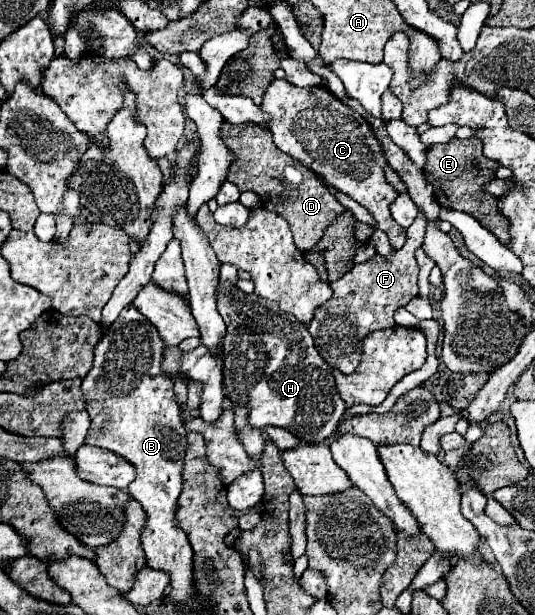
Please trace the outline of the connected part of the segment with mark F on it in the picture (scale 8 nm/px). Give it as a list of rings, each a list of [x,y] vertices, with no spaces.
[[[418,212],[414,224],[406,230],[408,240],[400,250],[394,250],[388,258],[376,252],[370,260],[354,264],[352,270],[330,284],[334,296],[314,310],[314,316],[306,326],[314,338],[316,350],[328,362],[328,366],[338,368],[344,374],[354,372],[362,356],[364,338],[374,330],[392,328],[394,312],[418,296],[418,266],[414,252],[418,246],[422,246],[424,228],[426,218],[422,218],[422,212]]]

